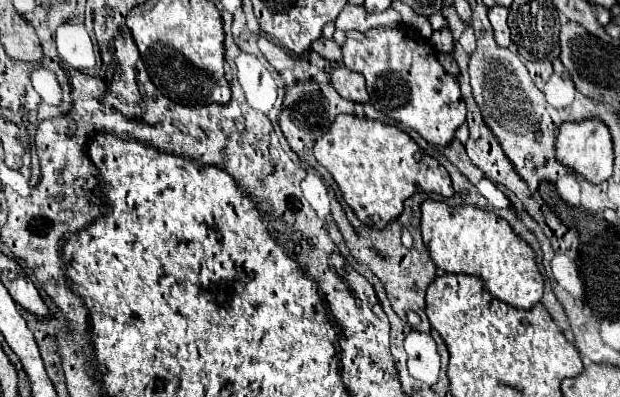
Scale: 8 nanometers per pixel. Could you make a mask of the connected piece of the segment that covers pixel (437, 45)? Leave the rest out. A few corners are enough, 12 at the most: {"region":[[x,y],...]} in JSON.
{"region":[[448,27],[434,31],[430,43],[438,53],[450,53],[454,39]]}

